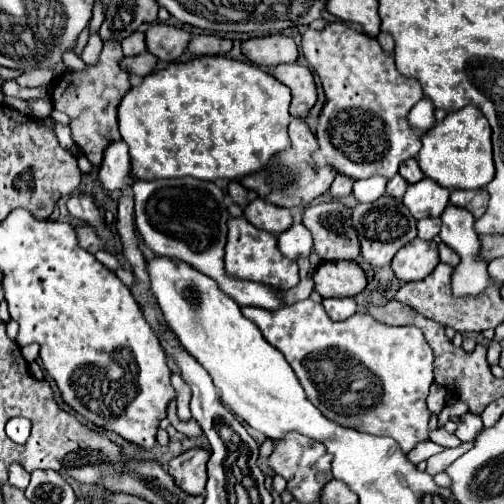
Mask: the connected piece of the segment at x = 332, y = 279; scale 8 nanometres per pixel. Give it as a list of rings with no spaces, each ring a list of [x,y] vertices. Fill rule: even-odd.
[[[354,260],[322,262],[314,272],[314,284],[314,290],[324,298],[348,298],[360,294],[366,288],[366,276]]]

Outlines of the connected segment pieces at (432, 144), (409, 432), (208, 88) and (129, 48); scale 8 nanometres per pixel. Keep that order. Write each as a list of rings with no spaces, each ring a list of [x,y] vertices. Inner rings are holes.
[[[464,106],[462,110],[450,112],[422,136],[422,150],[416,160],[428,178],[448,190],[484,188],[496,174],[490,134],[492,130],[486,116],[476,106]]]
[[[310,298],[276,312],[264,308],[242,308],[242,312],[260,328],[264,340],[286,356],[308,400],[328,420],[366,434],[390,436],[400,444],[404,454],[428,440],[430,410],[426,408],[426,398],[434,382],[434,352],[420,328],[386,326],[366,312],[356,312],[348,320],[334,322],[324,306]],[[364,378],[368,380],[368,390],[350,390],[348,394],[348,386]]]
[[[202,56],[148,74],[140,86],[130,88],[118,106],[120,136],[130,148],[130,178],[158,180],[192,176],[198,180],[236,180],[260,172],[274,154],[290,148],[290,98],[290,88],[271,74],[251,63],[224,56]]]
[[[134,32],[128,38],[122,40],[122,50],[124,56],[136,56],[142,54],[146,50],[146,42],[144,42],[144,34],[142,32]]]

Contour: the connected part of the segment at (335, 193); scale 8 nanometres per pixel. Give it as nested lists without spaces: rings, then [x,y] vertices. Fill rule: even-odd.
[[[338,173],[330,186],[329,193],[336,199],[346,197],[351,194],[354,182],[354,179]]]

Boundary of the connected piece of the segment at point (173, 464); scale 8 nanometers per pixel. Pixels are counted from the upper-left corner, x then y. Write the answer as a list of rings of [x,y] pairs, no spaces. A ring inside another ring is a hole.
[[[202,448],[188,450],[188,452],[180,454],[178,458],[170,460],[168,474],[174,478],[178,488],[186,490],[192,496],[200,496],[206,490],[208,458],[210,458],[208,450],[202,450]]]

